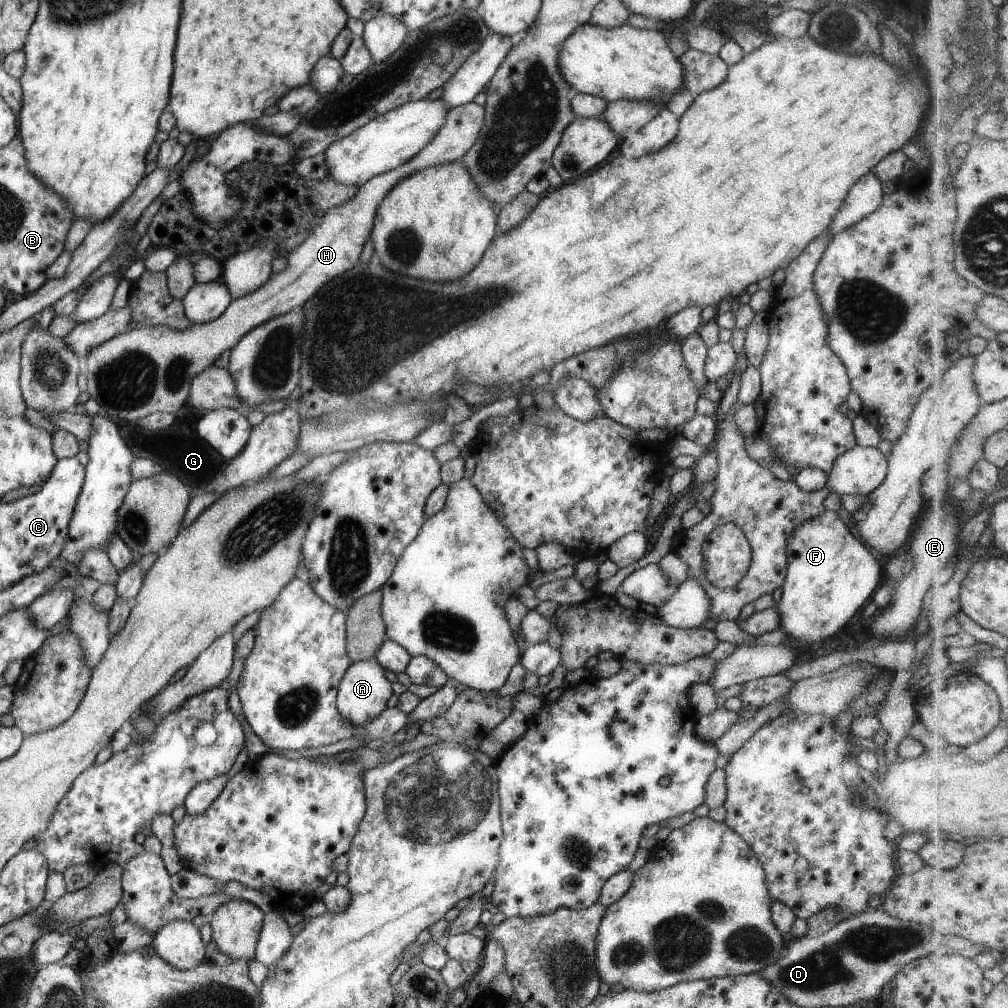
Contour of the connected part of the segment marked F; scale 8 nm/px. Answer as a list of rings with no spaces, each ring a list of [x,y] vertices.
[[[825,510],[820,515],[798,524],[792,530],[786,540],[786,562],[784,581],[780,586],[782,593],[775,605],[780,616],[778,628],[789,634],[789,645],[795,648],[805,644],[809,646],[835,634],[850,618],[853,618],[857,610],[871,601],[871,596],[882,582],[877,558],[851,535],[835,511]]]

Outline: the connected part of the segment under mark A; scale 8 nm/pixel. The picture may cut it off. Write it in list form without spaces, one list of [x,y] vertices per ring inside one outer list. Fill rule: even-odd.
[[[374,658],[353,661],[340,678],[336,709],[352,725],[364,725],[364,722],[375,718],[387,706],[387,699],[391,695],[391,683],[385,677],[385,669]]]

